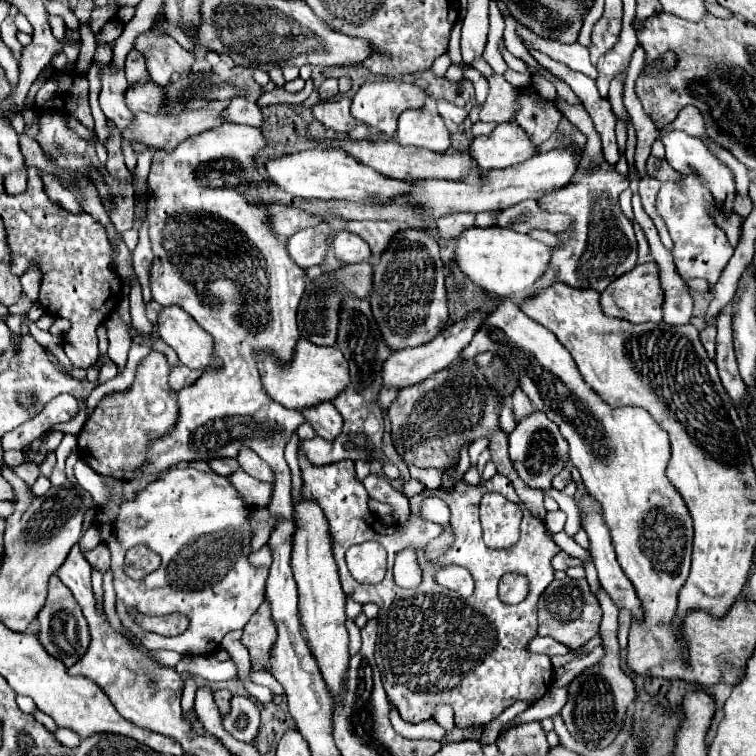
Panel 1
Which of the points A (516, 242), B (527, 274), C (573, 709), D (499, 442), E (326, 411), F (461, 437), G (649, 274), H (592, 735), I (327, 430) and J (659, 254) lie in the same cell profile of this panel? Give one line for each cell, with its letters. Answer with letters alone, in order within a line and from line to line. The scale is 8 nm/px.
A B
C H
D F
E I
G
J

